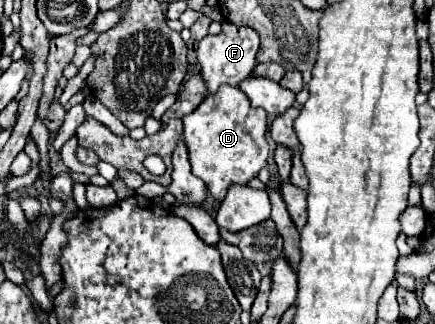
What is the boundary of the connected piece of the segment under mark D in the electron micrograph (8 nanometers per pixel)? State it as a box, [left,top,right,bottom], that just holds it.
[184,86,270,200]

